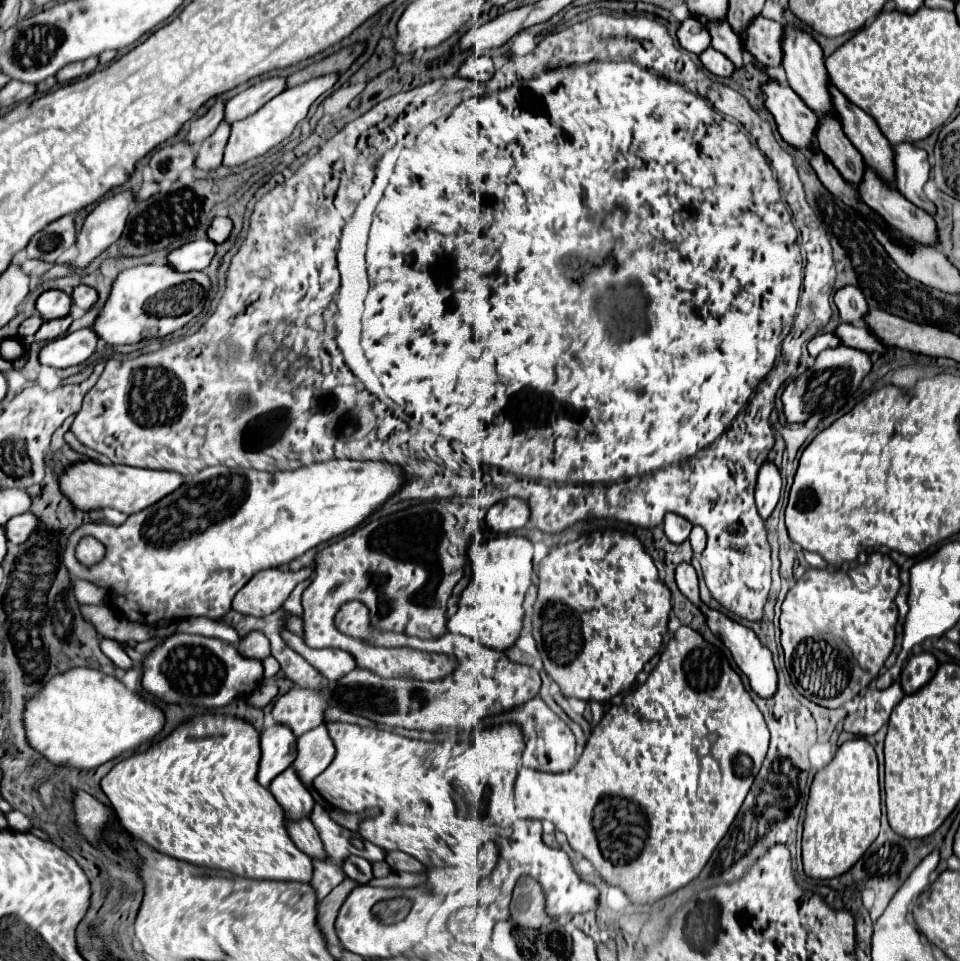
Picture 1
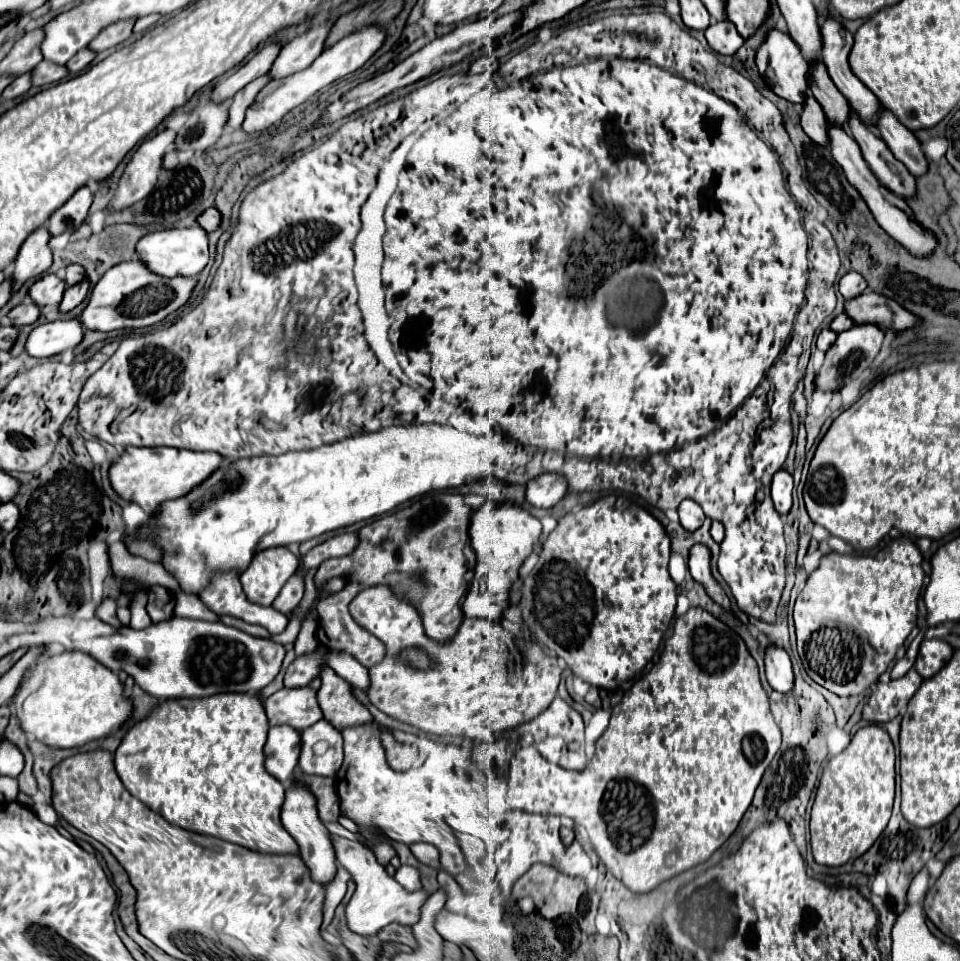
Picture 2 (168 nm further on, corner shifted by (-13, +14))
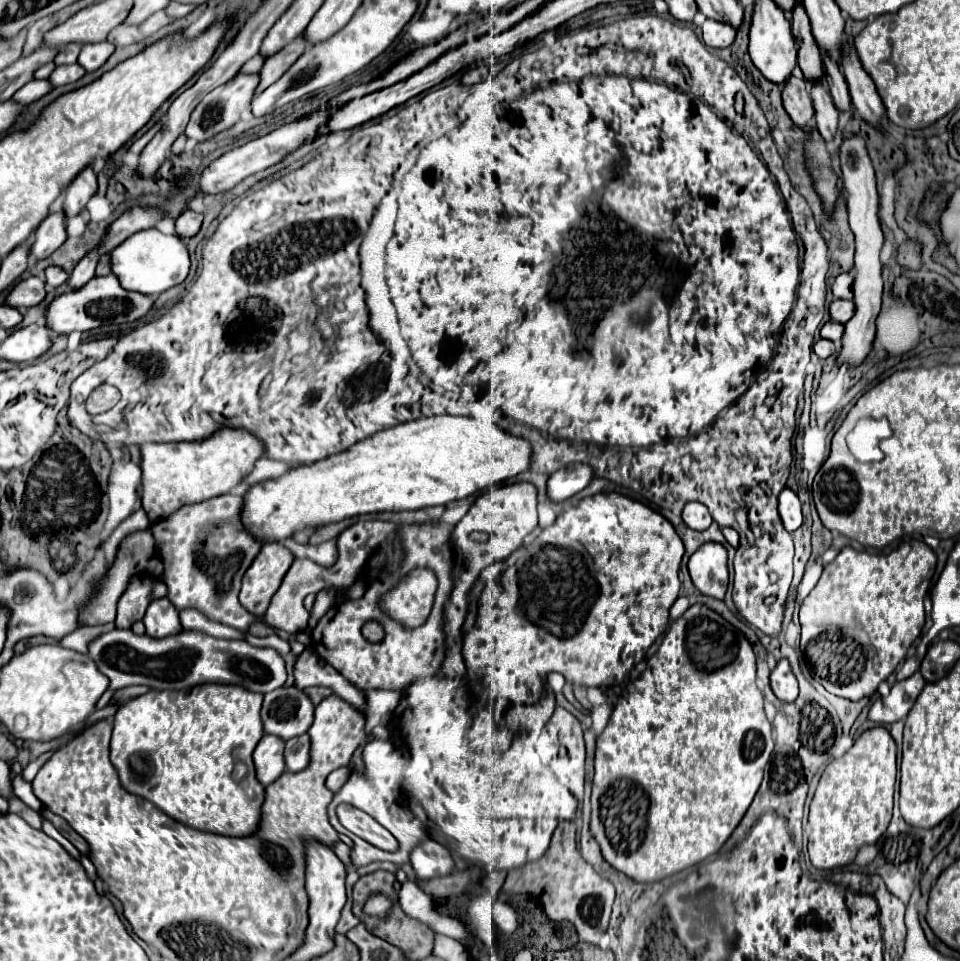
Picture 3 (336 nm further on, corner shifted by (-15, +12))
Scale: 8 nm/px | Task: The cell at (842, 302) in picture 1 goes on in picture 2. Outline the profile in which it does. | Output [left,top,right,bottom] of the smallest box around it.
[839,272,867,300]

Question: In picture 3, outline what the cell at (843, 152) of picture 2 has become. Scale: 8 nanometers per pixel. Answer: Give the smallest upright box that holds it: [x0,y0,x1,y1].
[811,80,839,140]

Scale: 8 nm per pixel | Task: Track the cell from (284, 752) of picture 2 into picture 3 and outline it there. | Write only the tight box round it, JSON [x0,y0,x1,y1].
[253,736,283,786]

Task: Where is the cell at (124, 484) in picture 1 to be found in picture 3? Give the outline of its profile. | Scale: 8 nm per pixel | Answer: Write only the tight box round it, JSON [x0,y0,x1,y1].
[141,426,265,522]

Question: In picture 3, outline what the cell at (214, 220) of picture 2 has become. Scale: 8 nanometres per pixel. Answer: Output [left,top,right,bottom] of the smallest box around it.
[175,210,203,240]

